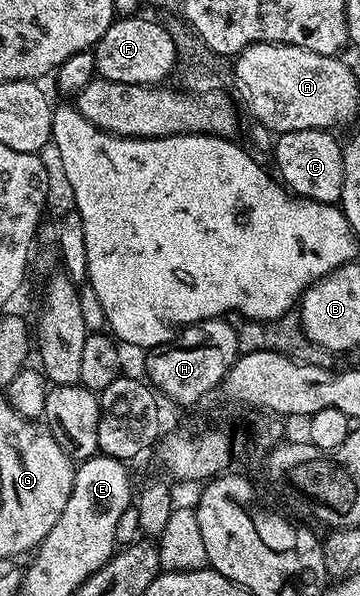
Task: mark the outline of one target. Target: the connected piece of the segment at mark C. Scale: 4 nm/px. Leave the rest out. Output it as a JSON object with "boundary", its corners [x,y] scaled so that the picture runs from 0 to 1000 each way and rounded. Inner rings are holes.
{"boundary":[[[842,216],[781,223],[761,237],[761,258],[767,257],[767,284],[775,302],[819,329],[847,331],[856,337],[881,337],[897,344],[928,344],[942,339],[950,327],[950,253],[947,238],[933,237],[936,225],[908,216]]]}

